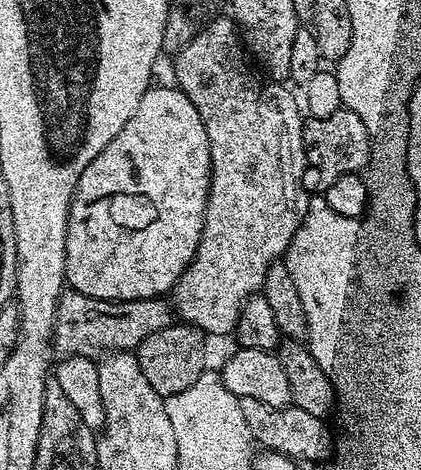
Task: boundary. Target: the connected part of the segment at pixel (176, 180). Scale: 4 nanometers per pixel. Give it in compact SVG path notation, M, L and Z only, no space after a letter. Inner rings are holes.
M154 85L139 100L139 108L135 108L135 116L123 124L123 132L83 168L79 176L79 184L73 193L73 199L69 205L69 227L67 228L67 244L65 245L65 280L72 289L83 292L87 296L98 300L111 300L112 302L130 302L131 300L143 300L144 298L159 298L168 295L173 286L183 276L183 272L191 264L195 252L199 248L199 240L203 232L203 220L205 209L209 199L209 177L211 176L211 148L207 128L203 128L203 120L187 100L187 96L176 85L157 86Z

